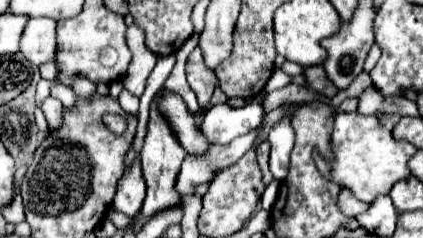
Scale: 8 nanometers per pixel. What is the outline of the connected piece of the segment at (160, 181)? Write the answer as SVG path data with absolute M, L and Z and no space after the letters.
M157 97L151 103L151 117L147 125L147 137L141 151L141 163L143 163L143 177L147 181L147 197L141 207L141 215L149 219L149 215L155 215L157 211L163 211L165 207L175 207L181 203L181 195L177 195L177 189L173 183L177 181L177 171L181 169L181 159L185 159L185 149L175 139L171 127L165 123L163 115L157 111Z

